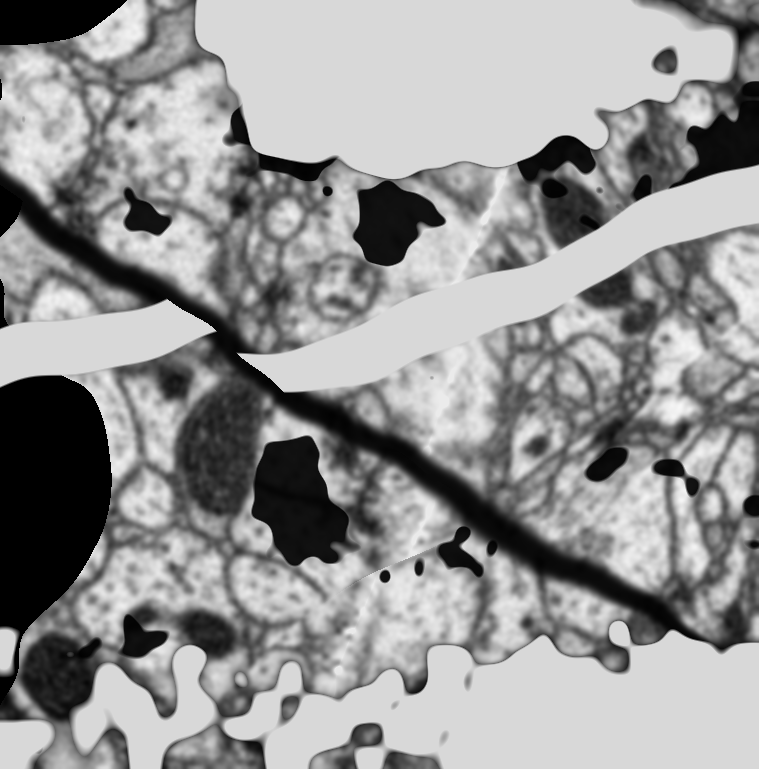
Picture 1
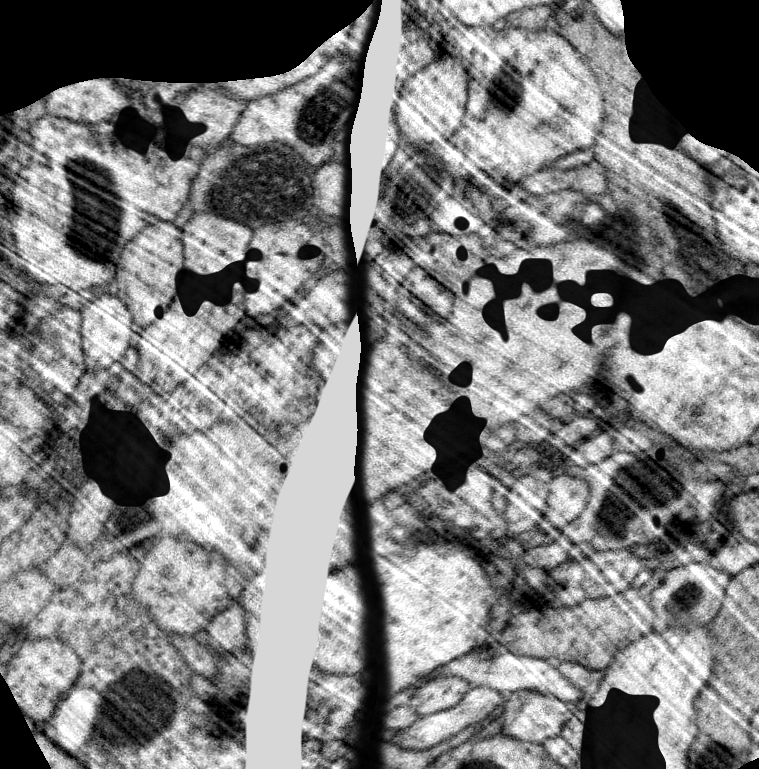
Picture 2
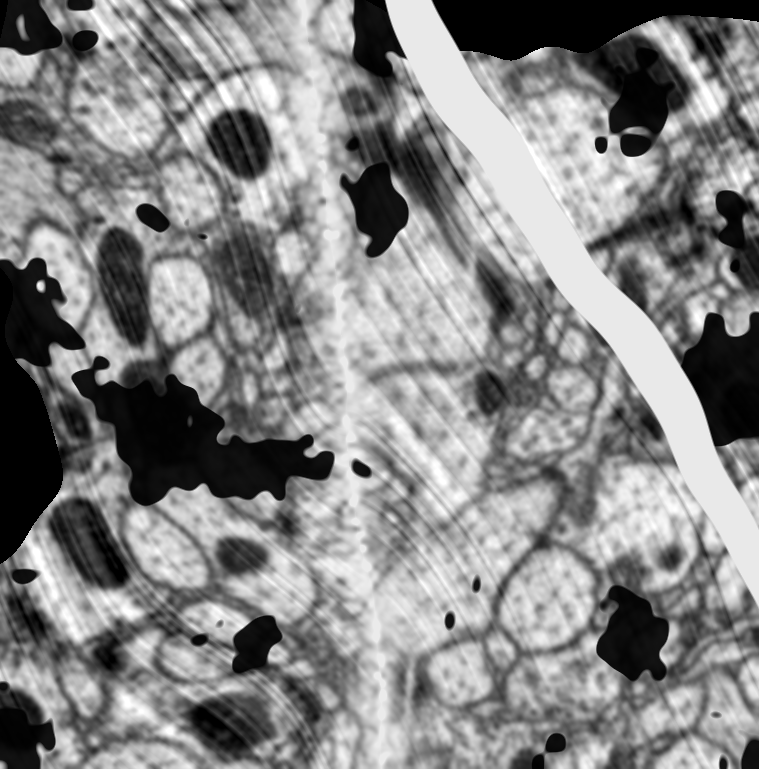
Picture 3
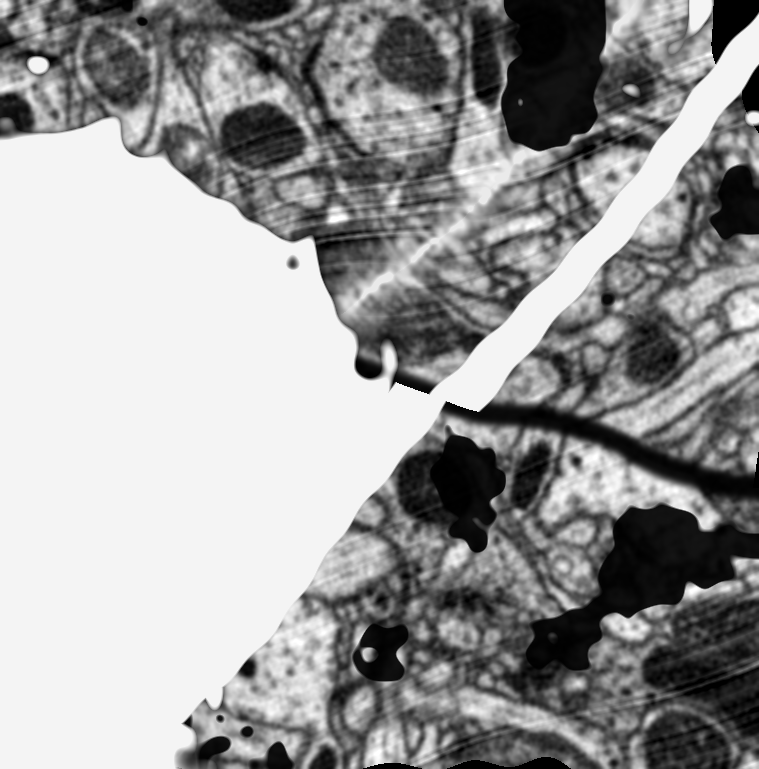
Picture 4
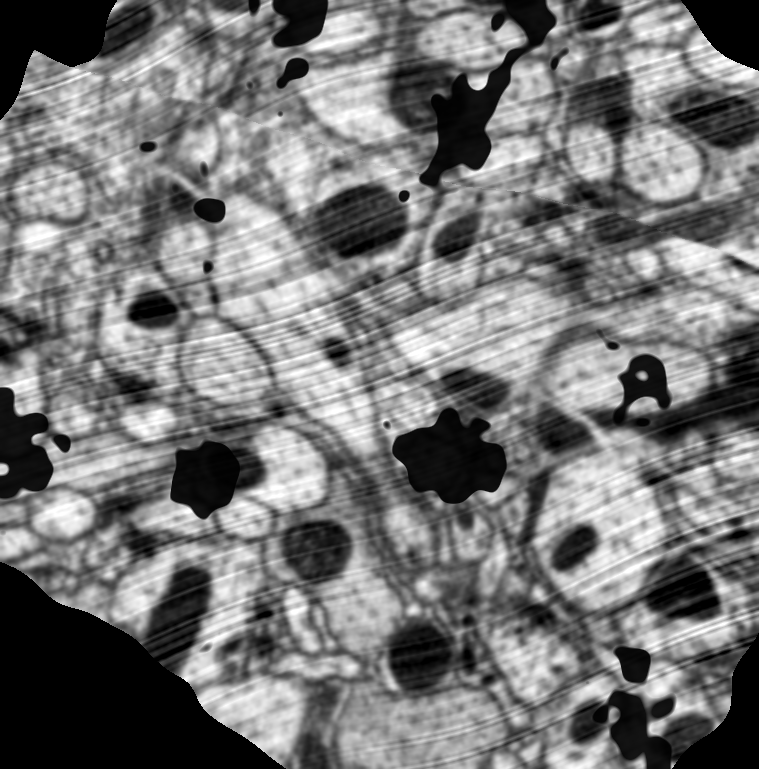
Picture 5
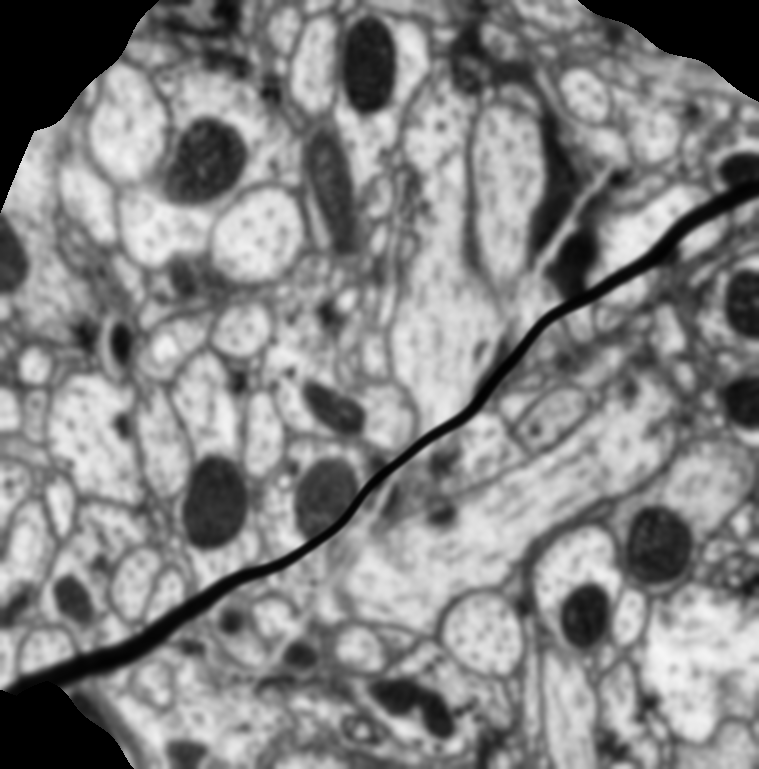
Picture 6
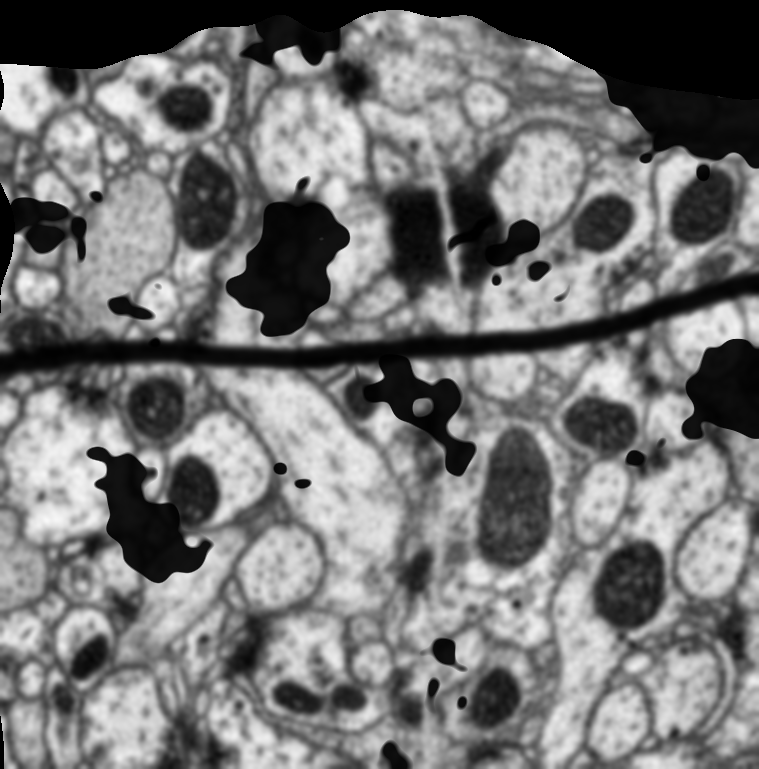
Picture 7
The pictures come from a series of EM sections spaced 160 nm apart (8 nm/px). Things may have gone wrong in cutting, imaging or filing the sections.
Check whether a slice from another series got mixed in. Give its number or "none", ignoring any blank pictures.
4

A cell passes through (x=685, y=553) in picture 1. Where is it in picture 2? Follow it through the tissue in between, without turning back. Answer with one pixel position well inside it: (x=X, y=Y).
(x=508, y=673)

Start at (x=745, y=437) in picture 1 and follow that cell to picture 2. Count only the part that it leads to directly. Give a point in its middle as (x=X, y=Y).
(x=478, y=704)

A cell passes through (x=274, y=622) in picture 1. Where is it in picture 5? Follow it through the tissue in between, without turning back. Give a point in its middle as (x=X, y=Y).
(x=468, y=38)

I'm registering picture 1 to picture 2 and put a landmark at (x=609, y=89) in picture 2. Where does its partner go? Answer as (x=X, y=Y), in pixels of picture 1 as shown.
(x=185, y=48)

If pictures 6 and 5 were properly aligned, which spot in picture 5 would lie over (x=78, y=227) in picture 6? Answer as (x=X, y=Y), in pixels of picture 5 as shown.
(x=669, y=0)

